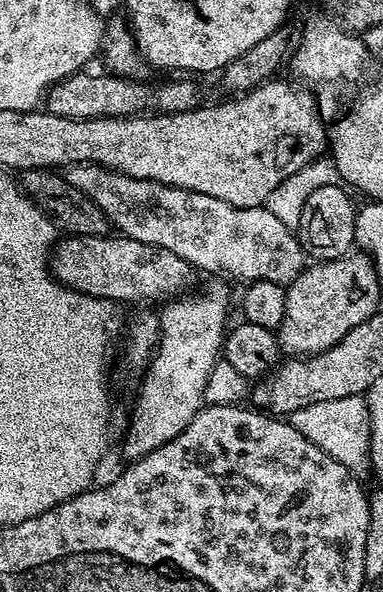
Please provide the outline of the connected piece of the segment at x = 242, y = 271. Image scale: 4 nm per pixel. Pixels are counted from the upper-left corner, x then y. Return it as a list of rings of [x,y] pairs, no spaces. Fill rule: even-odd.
[[[74,163],[63,172],[63,176],[67,183],[74,185],[74,189],[82,192],[85,199],[94,201],[94,205],[106,213],[109,224],[115,230],[117,227],[121,236],[170,249],[170,253],[178,253],[178,257],[191,263],[193,268],[221,271],[229,275],[224,276],[229,280],[244,279],[245,284],[274,281],[287,285],[302,274],[307,264],[308,257],[297,232],[278,221],[278,217],[267,206],[235,207],[226,201],[218,201],[218,197],[206,197],[206,193],[194,193],[158,181],[123,175],[120,171],[112,171],[97,163]]]

